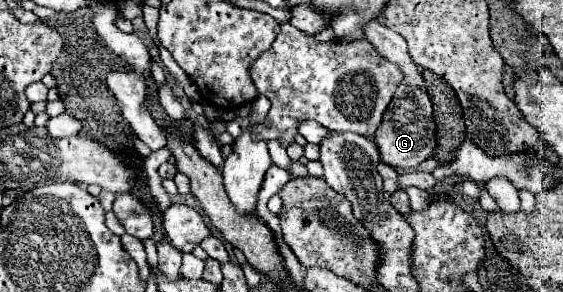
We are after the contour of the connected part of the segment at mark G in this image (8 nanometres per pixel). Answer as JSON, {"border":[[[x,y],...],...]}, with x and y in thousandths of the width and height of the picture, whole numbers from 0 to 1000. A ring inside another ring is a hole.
{"border":[[[718,277],[707,291],[664,469],[682,558],[707,579],[732,579],[771,531],[774,510],[774,428],[767,408],[767,353],[753,305],[728,298]]]}

